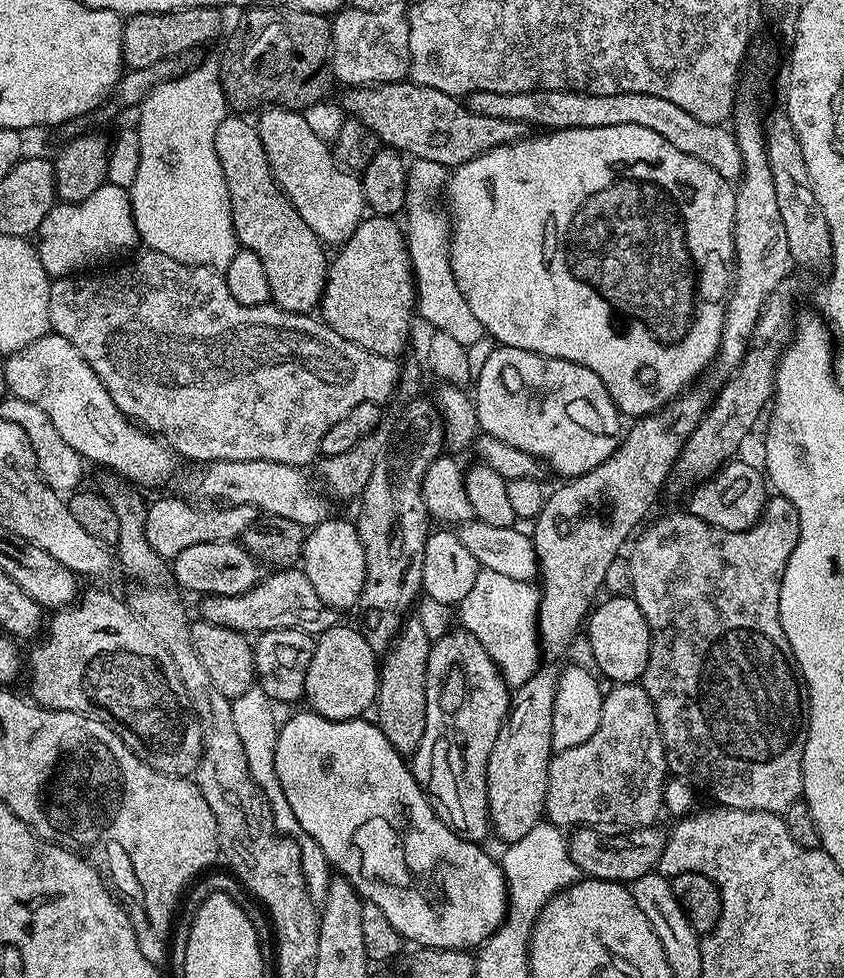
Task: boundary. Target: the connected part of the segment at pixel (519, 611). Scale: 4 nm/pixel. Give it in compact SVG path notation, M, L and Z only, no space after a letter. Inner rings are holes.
M480 568L474 586L470 586L470 594L466 594L458 605L458 612L459 627L482 642L509 689L515 690L530 682L542 664L542 645L536 626L540 613L540 589L535 583Z

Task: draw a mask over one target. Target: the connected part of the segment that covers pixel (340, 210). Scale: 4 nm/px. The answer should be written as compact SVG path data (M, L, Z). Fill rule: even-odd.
M268 106L259 113L259 116L260 120L255 121L255 126L262 138L262 146L266 150L272 176L276 179L276 185L284 192L284 197L291 202L294 210L298 210L302 222L306 222L306 226L314 230L314 234L321 242L328 246L345 244L350 234L358 230L360 221L366 216L364 191L360 188L359 179L337 164L335 158L332 157L331 147L326 140L324 144L323 138L312 129L311 122L304 117L307 115L283 106Z

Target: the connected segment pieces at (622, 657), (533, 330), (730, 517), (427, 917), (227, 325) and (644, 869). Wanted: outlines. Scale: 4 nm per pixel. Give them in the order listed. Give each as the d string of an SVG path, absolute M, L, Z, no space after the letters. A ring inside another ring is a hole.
M608 596L601 599L587 617L586 635L605 681L612 680L608 682L613 685L635 684L643 677L650 658L652 635L638 602L631 596Z
M626 124L626 125L624 125L624 126L598 126L598 127L597 127L597 128L558 128L558 129L555 129L555 130L544 130L544 131L541 131L541 132L540 132L540 133L539 133L539 134L529 134L529 135L527 135L527 136L525 136L525 137L523 137L523 138L521 138L521 139L518 139L518 140L516 140L516 141L514 141L514 142L513 142L513 143L512 143L512 144L499 144L499 146L497 146L497 147L496 147L496 148L492 148L492 149L491 149L491 150L490 150L490 151L489 151L489 152L484 152L484 153L482 153L482 155L480 155L480 156L475 156L475 157L474 157L474 158L473 158L473 160L470 160L470 161L468 161L468 162L466 162L466 163L465 163L465 164L460 164L460 165L459 165L459 166L458 166L458 167L456 167L456 168L454 168L454 169L451 169L451 172L450 172L450 175L449 175L449 176L448 176L448 177L447 177L447 180L446 180L446 193L447 193L447 192L448 192L448 204L447 204L447 200L446 200L446 208L447 208L447 211L448 211L448 212L449 212L449 213L450 213L450 239L449 239L449 241L448 241L448 249L449 249L449 250L450 250L450 266L451 266L451 267L452 267L452 269L453 269L453 270L454 270L454 282L458 282L458 290L462 290L462 298L466 298L466 306L470 306L470 310L471 310L471 312L473 312L473 314L474 314L474 318L478 318L478 322L482 322L482 326L483 326L483 327L484 327L484 330L485 330L485 333L487 333L487 335L488 335L488 336L489 336L489 337L491 337L491 336L493 336L493 338L494 338L494 339L496 339L496 341L495 341L495 343L496 343L496 344L497 344L497 345L500 345L500 346L503 346L503 347L506 347L506 348L517 348L517 349L518 349L518 350L530 350L530 351L531 351L531 352L533 352L533 353L534 353L534 354L542 354L542 355L543 355L543 356L549 356L549 357L550 357L550 358L562 358L562 359L563 359L563 360L569 360L569 361L570 361L570 362L574 362L574 363L575 363L575 364L577 364L577 365L578 365L578 366L586 366L586 370L594 370L594 374L598 374L598 378L602 378L602 382L603 382L603 383L604 383L604 385L605 385L605 386L606 386L606 390L607 390L607 391L608 391L608 394L609 394L609 396L610 396L610 398L611 398L611 399L612 399L612 401L613 401L613 403L615 403L615 404L616 404L616 410L617 410L617 412L619 412L619 413L621 413L621 414L623 414L623 415L624 415L624 416L625 416L625 417L628 417L628 416L632 416L632 417L631 417L631 418L639 418L639 417L642 417L642 416L646 416L646 415L649 415L649 414L651 414L651 413L654 413L654 412L656 412L656 411L659 411L659 410L660 410L660 409L661 409L661 408L663 408L663 407L664 407L664 405L665 405L665 404L671 404L671 403L672 403L672 401L673 401L673 400L675 400L675 399L677 399L677 397L679 397L679 395L680 395L680 393L681 393L681 392L683 392L683 391L685 391L685 389L687 389L687 388L688 388L688 387L689 387L689 385L691 385L691 384L692 384L692 383L693 383L693 381L692 381L692 382L691 382L691 380L692 380L692 378L693 378L693 377L694 377L694 376L696 376L696 375L698 375L698 374L699 374L699 372L700 372L700 371L702 371L702 370L703 370L703 368L704 368L704 366L705 366L705 365L706 365L706 364L708 364L708 365L711 365L711 364L712 364L712 363L713 363L713 361L715 361L715 358L716 358L716 351L717 351L717 350L718 350L718 349L719 349L719 348L720 348L720 339L721 339L721 338L722 338L722 326L723 326L723 325L724 325L724 305L725 305L725 303L726 303L726 300L725 300L725 297L727 297L727 295L728 295L728 293L729 293L729 291L730 291L730 269L731 269L731 268L732 268L732 267L733 267L733 264L734 264L734 253L733 253L733 250L732 250L732 235L733 235L733 234L734 234L734 198L735 198L735 197L736 197L736 194L735 194L735 191L734 191L734 188L733 188L733 185L732 185L732 184L731 184L731 183L729 183L729 181L727 181L727 180L724 180L724 179L722 179L722 177L721 177L721 176L714 176L714 175L713 175L713 174L712 174L712 171L711 171L711 170L710 170L710 166L706 166L706 162L698 162L698 158L690 158L690 154L682 154L682 150L677 150L677 148L675 148L675 146L670 146L670 142L666 142L666 138L662 138L662 134L654 134L654 130L646 130L646 126L636 126L636 125L634 125L634 124Z
M733 458L720 469L719 472L709 476L707 480L697 483L688 496L686 511L689 516L702 518L710 526L718 526L722 530L741 532L754 526L764 512L764 505L770 495L766 487L765 477L761 469L747 464L741 458Z
M311 710L296 712L288 721L279 725L276 733L276 749L274 750L274 770L278 774L278 782L282 786L282 794L286 794L286 802L290 802L290 810L294 810L294 818L298 818L298 826L318 846L322 846L322 854L326 854L329 865L336 868L343 879L354 886L354 890L367 903L378 906L386 918L390 918L394 930L398 930L404 935L405 941L416 943L420 948L462 948L465 950L475 949L477 946L488 940L500 928L504 921L504 916L508 912L508 879L500 869L499 859L488 852L483 852L481 845L474 840L463 840L442 818L436 816L436 811L432 809L432 804L424 794L424 789L416 781L409 761L400 755L400 752L386 742L386 734L382 734L379 723L368 718L359 720L327 720L318 713Z
M151 250L141 251L141 256L137 260L132 260L129 264L124 264L121 268L116 268L113 272L104 272L101 276L92 276L96 274L84 274L79 278L76 276L62 276L53 279L50 283L50 322L52 323L51 331L55 335L66 338L66 342L70 342L74 346L74 350L78 350L78 354L82 354L82 358L86 358L86 362L94 370L94 374L98 374L98 378L106 386L106 390L110 394L110 398L114 398L114 406L118 406L118 410L122 415L128 417L134 424L140 425L146 432L152 433L153 436L164 441L173 453L186 456L190 460L204 460L203 462L211 462L214 460L233 460L234 462L250 462L251 460L265 460L266 462L278 462L279 464L288 464L292 468L300 468L308 464L312 459L315 461L320 456L320 443L322 442L322 434L326 434L326 430L330 430L330 426L334 426L334 422L342 422L342 418L346 418L346 414L350 414L350 410L354 410L354 406L362 406L362 402L370 402L371 404L383 405L384 400L388 400L397 391L400 383L401 365L397 363L393 357L383 356L382 354L374 354L370 350L366 350L362 346L358 346L354 342L350 342L346 338L342 338L342 334L338 334L324 323L323 319L317 318L312 314L301 314L299 312L287 312L281 308L277 308L275 304L267 302L260 305L244 306L234 300L230 289L224 281L224 276L215 268L203 268L197 264L183 264L174 258L166 258L166 254L158 254Z
M581 826L567 837L568 853L585 877L593 880L618 880L631 882L642 878L642 874L653 871L660 860L668 837L660 826L645 826L617 831L617 836L599 836L592 826Z

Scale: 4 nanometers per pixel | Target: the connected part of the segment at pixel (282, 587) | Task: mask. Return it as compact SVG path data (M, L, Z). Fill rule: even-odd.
M299 567L272 570L269 573L269 576L267 573L253 588L242 594L203 597L203 619L245 634L301 628L313 638L338 623L337 609L318 598L314 586L310 586L310 578L306 578L306 574Z

